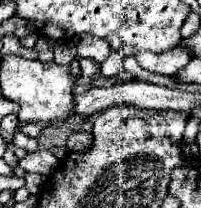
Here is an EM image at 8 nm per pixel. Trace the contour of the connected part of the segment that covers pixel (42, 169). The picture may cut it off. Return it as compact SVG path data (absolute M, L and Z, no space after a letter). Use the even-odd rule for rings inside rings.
M35 151L35 153L29 153L25 159L19 161L19 165L27 173L41 173L45 177L49 177L53 173L57 163L59 163L59 159L51 151Z

